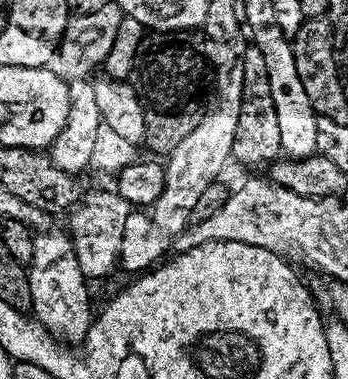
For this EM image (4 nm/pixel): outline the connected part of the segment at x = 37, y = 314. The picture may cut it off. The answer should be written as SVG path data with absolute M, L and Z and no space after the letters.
M41 230L35 236L34 257L26 265L30 277L31 314L57 341L63 341L68 345L80 345L88 336L94 318L92 299L88 296L90 283L78 265L71 238L67 234L59 235L52 230Z

